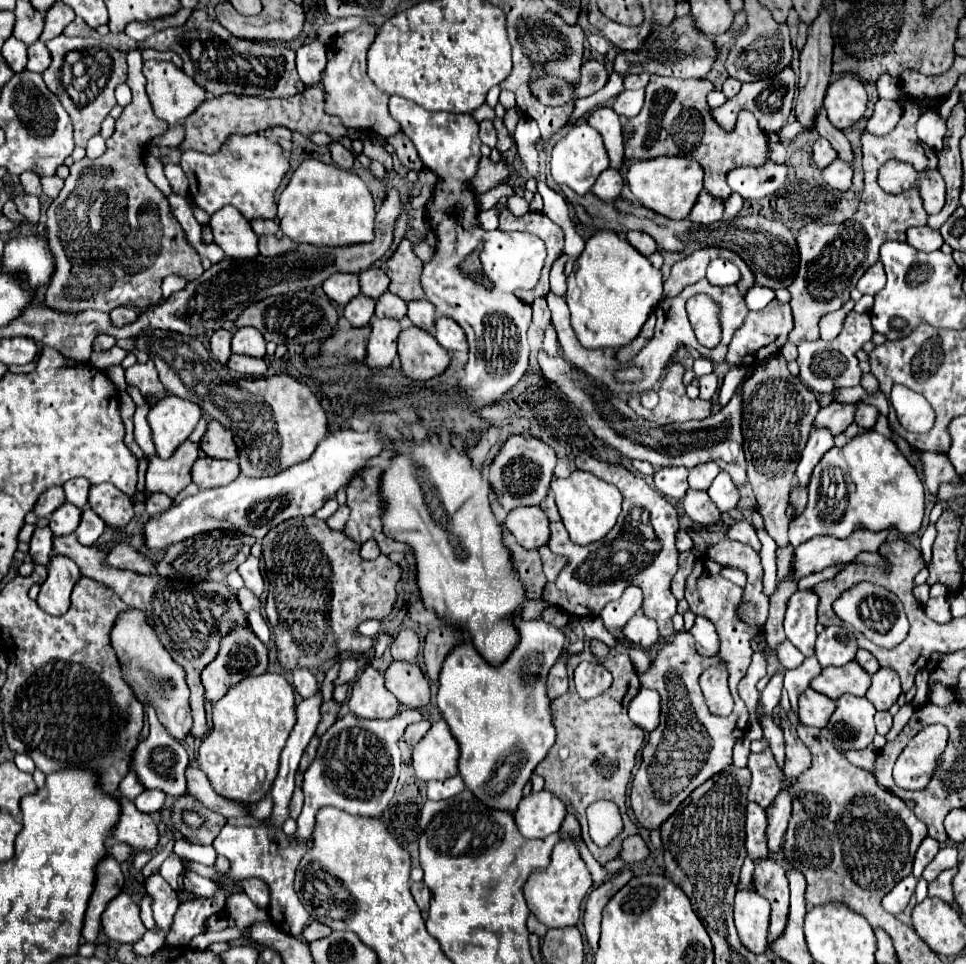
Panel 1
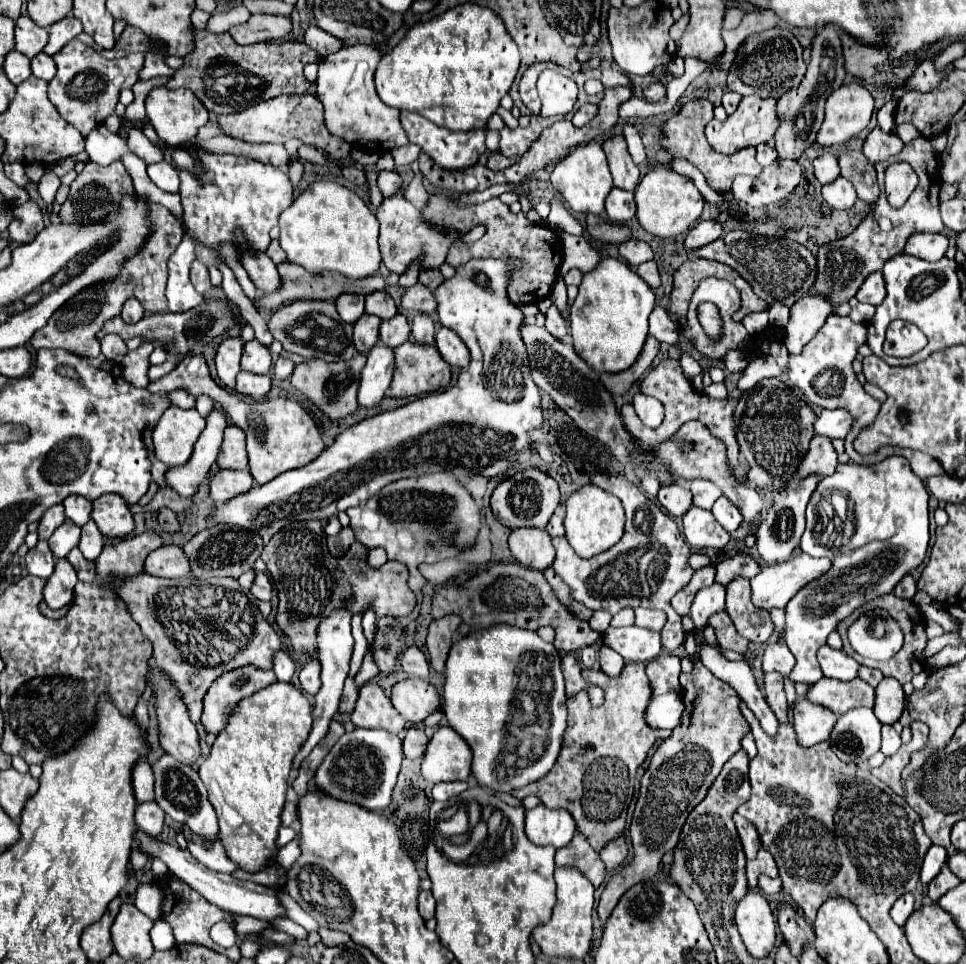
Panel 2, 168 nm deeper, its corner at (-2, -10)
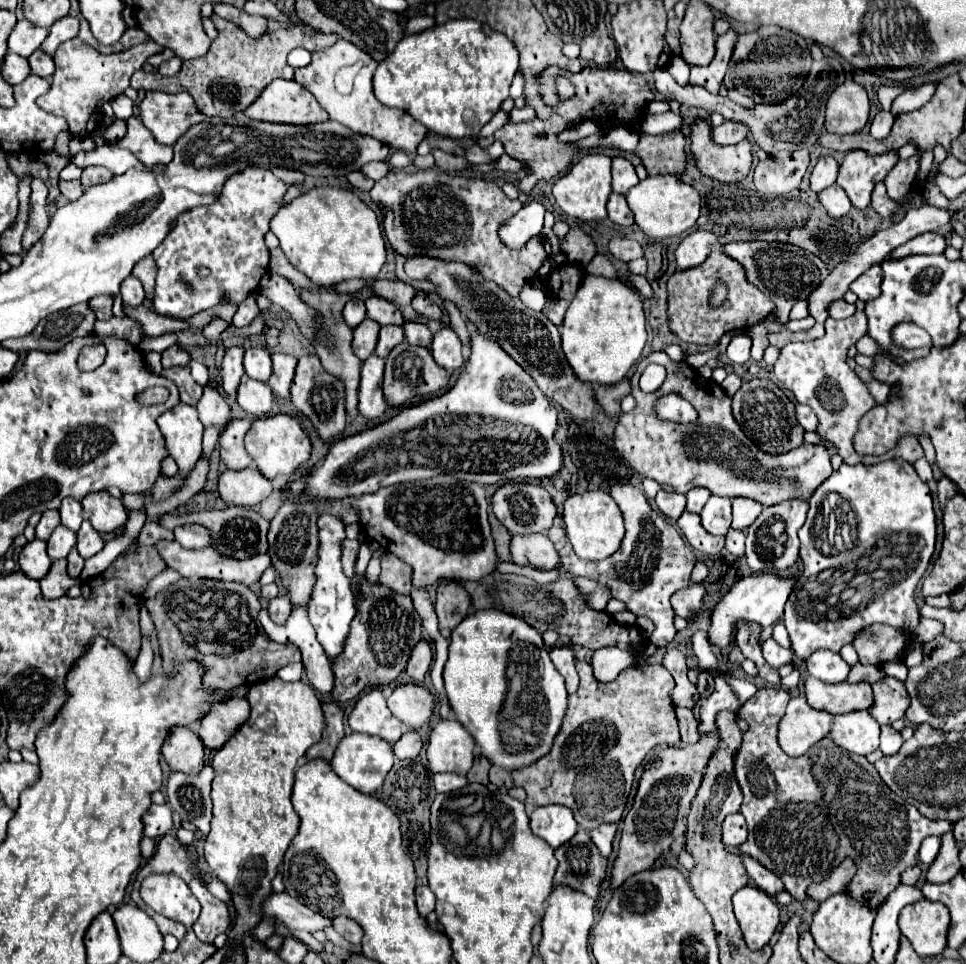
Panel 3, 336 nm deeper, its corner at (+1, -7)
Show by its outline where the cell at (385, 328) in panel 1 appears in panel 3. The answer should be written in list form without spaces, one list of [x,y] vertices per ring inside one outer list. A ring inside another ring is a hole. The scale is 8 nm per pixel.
[[[375,354],[369,356],[361,368],[359,412],[367,420],[379,420],[387,410],[387,404],[383,402],[383,392],[381,392],[383,368],[385,368],[385,360]]]

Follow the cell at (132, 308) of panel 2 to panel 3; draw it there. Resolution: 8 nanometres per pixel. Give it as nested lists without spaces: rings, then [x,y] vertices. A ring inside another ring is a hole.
[[[129,276],[127,280],[123,280],[123,284],[121,284],[121,294],[123,294],[123,302],[125,302],[127,306],[139,306],[139,304],[143,304],[143,300],[145,300],[143,284],[141,284],[135,276]]]

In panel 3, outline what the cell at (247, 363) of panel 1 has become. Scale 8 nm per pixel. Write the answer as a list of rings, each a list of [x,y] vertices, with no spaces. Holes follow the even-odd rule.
[[[243,376],[241,384],[237,388],[237,402],[249,416],[263,418],[263,416],[271,414],[273,392],[265,382],[251,380],[249,376]]]

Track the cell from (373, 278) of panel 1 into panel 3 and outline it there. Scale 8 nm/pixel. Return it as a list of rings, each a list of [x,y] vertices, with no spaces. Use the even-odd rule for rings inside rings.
[[[371,296],[365,300],[365,304],[367,304],[367,316],[371,320],[375,320],[379,326],[387,326],[387,324],[403,326],[403,322],[405,322],[403,314],[393,302],[379,298],[379,296]]]

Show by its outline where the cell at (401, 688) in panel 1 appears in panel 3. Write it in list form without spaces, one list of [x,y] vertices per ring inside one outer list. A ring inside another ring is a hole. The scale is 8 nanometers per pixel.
[[[401,684],[387,700],[389,710],[411,728],[421,728],[433,714],[435,696],[421,684]]]

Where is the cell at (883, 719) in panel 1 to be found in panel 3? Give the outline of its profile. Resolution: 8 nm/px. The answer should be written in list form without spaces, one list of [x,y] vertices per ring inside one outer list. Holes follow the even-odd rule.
[[[881,726],[881,746],[879,748],[883,754],[897,754],[903,742],[905,740],[893,726]]]

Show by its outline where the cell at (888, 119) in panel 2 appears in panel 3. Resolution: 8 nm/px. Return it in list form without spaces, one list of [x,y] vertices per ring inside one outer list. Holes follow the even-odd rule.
[[[881,110],[881,112],[873,118],[873,122],[871,122],[871,126],[869,126],[869,134],[871,134],[873,138],[879,138],[879,140],[887,138],[887,136],[889,136],[889,132],[891,132],[893,120],[895,120],[895,118],[893,118],[893,114],[891,114],[891,112]]]

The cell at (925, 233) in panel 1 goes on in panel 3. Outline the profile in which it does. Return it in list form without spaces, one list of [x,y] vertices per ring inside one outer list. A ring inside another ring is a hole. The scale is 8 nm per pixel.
[[[925,232],[925,234],[919,234],[915,236],[913,240],[905,242],[903,246],[895,248],[891,252],[891,258],[905,258],[905,256],[911,256],[911,254],[943,254],[947,242],[941,234],[937,232]]]

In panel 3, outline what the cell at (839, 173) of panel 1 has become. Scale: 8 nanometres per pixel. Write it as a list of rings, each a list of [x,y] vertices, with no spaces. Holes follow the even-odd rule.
[[[837,184],[829,186],[827,190],[823,190],[819,194],[819,202],[829,212],[829,216],[835,216],[835,218],[841,218],[851,210],[851,202],[847,200],[847,194]]]

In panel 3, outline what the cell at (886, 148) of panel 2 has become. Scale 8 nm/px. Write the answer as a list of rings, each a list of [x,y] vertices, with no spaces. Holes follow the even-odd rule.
[[[853,150],[843,158],[837,184],[847,192],[851,204],[857,210],[865,210],[871,204],[871,192],[887,172],[897,164],[897,152],[883,156],[869,156],[863,150]]]

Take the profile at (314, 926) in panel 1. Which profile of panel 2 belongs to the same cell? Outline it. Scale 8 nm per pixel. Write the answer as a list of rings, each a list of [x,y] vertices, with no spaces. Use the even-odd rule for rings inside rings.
[[[320,929],[318,931],[320,935],[320,941],[330,947],[330,945],[340,945],[340,943],[346,943],[350,937],[346,933],[340,933],[340,931],[332,931],[332,929]]]

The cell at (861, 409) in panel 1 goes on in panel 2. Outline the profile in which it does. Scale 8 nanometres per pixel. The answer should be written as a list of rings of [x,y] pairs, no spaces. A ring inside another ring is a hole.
[[[824,409],[814,423],[814,429],[820,435],[828,435],[832,439],[844,439],[850,433],[852,423],[854,423],[854,417],[848,411]]]

